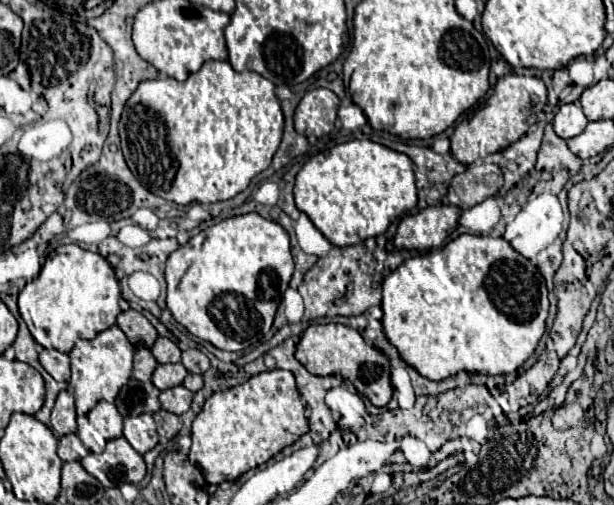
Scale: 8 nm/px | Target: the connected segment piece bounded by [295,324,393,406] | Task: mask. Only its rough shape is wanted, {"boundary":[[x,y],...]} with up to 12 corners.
{"boundary":[[313,324],[295,358],[341,374],[375,406],[393,396],[389,358],[343,324]]}

